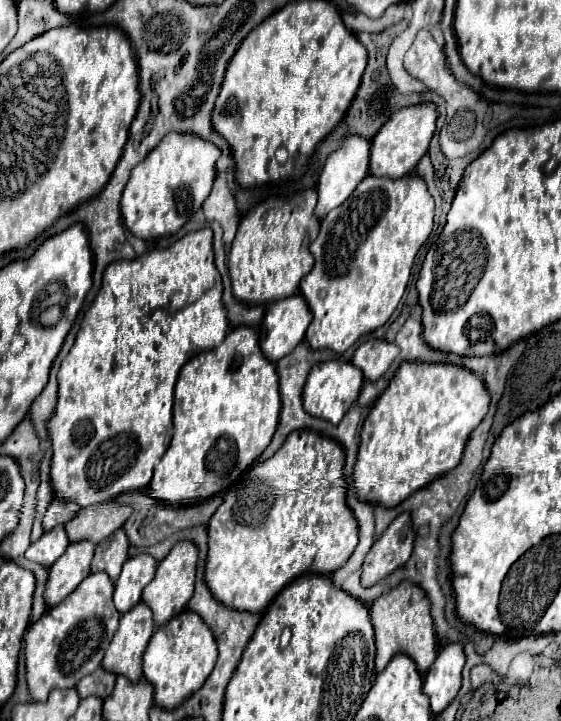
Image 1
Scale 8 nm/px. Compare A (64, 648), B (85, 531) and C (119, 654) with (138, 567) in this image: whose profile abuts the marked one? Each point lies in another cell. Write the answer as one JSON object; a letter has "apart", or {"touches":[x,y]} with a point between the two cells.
{"A":{"touches":[113,600]},"B":"apart","C":{"touches":[131,608]}}

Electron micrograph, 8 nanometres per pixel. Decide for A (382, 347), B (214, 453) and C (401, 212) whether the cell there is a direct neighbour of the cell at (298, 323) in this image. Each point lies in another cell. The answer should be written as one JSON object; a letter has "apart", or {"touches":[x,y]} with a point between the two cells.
{"A":"apart","B":{"touches":[262,351]},"C":{"touches":[309,311]}}

